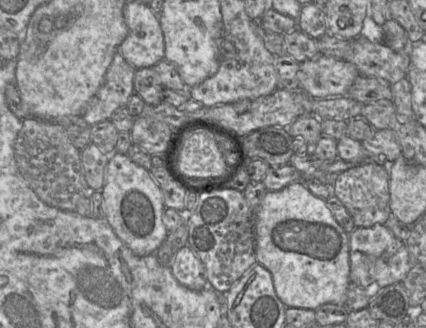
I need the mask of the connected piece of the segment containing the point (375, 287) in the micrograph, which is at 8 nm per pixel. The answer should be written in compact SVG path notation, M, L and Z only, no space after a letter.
M384 224L371 227L355 227L349 234L350 274L346 307L349 311L359 311L370 302L384 287L403 282L410 270L406 245L398 239Z

